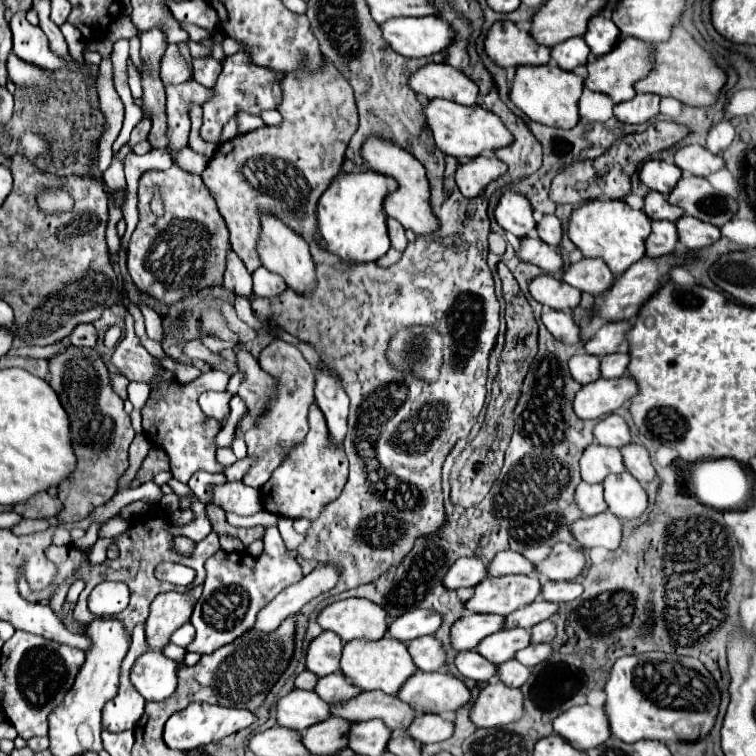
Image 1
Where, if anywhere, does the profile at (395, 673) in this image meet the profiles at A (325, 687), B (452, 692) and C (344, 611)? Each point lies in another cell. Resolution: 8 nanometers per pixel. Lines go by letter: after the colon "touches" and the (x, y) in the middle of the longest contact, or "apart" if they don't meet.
A: touches (349, 681)
B: touches (404, 682)
C: touches (364, 639)

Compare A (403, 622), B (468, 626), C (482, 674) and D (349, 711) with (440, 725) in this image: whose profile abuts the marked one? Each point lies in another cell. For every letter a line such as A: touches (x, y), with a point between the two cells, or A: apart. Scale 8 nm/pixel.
A: apart
B: apart
C: apart
D: touches (410, 724)

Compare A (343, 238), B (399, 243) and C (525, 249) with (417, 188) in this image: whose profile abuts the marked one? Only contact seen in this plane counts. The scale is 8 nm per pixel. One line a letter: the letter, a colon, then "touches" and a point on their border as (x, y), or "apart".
A: touches (388, 192)
B: touches (397, 221)
C: apart

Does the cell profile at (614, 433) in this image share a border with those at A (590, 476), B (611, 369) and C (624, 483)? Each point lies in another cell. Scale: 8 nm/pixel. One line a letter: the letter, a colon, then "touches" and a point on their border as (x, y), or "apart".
A: touches (604, 444)
B: apart
C: apart

